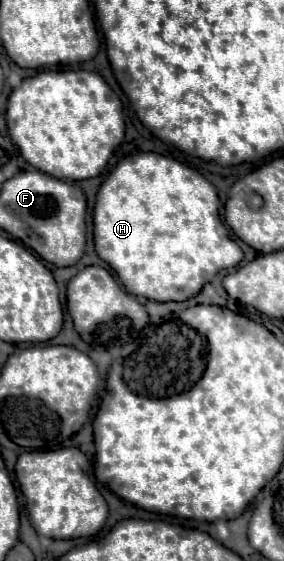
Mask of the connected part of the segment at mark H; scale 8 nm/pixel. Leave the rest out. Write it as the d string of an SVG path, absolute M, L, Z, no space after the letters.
M139 152L125 156L100 185L94 205L96 253L120 277L126 291L152 301L186 301L220 271L236 267L244 253L220 219L216 189L196 169L158 153Z

